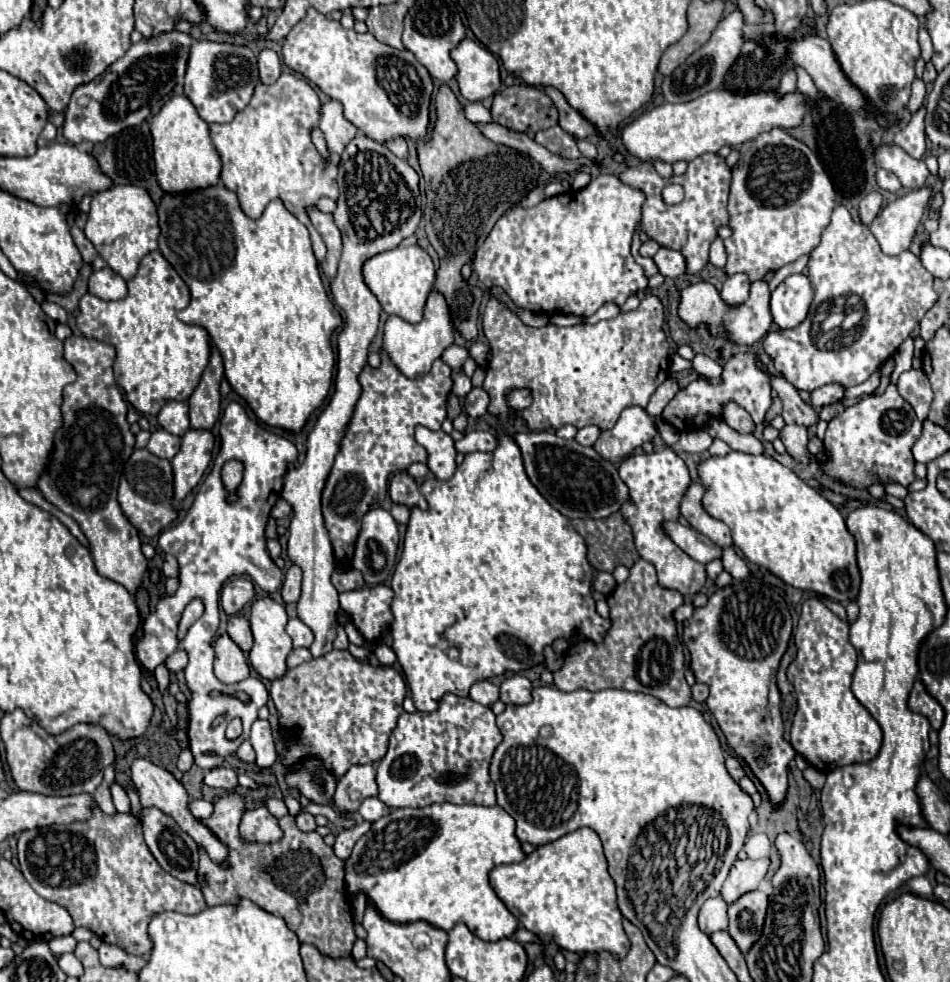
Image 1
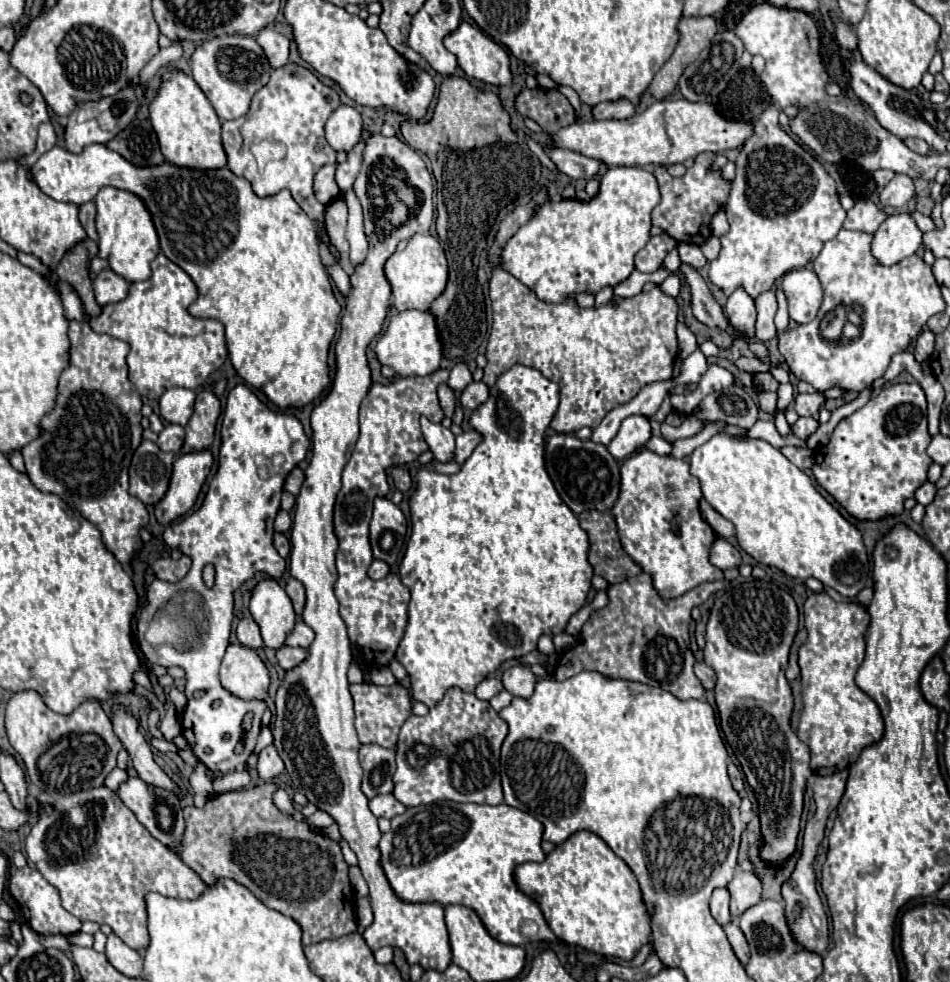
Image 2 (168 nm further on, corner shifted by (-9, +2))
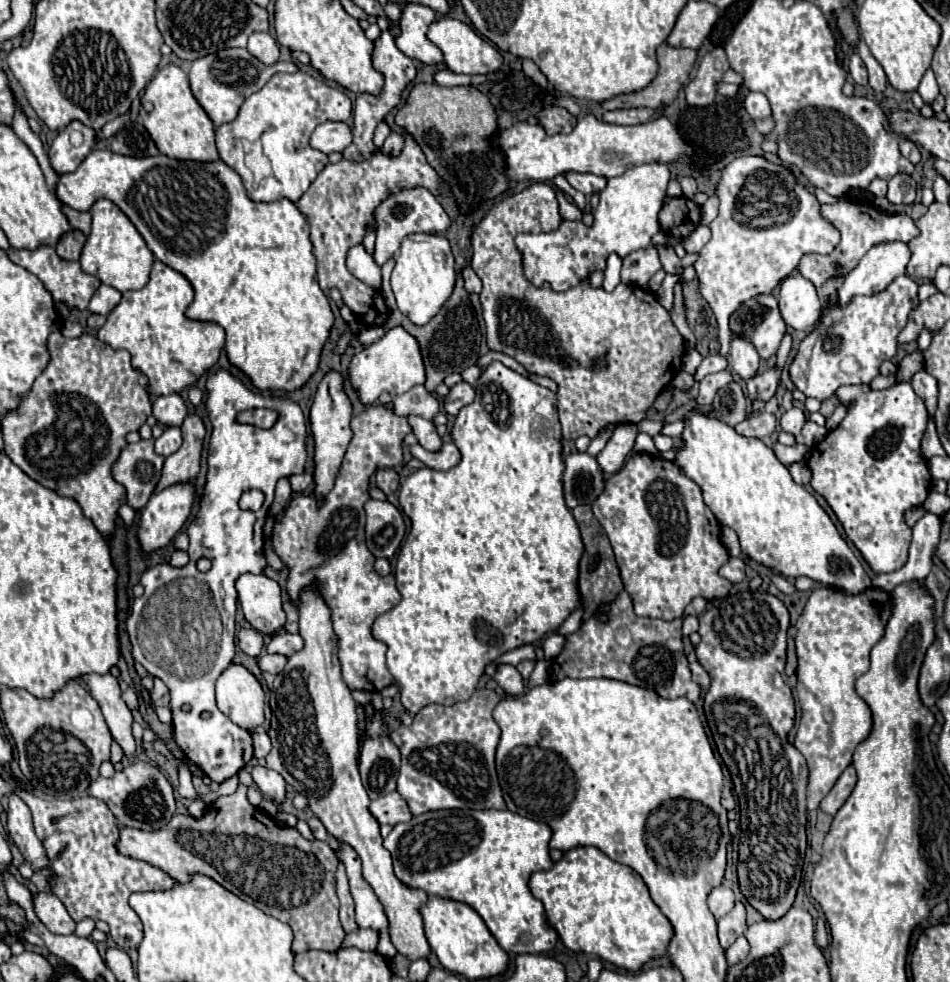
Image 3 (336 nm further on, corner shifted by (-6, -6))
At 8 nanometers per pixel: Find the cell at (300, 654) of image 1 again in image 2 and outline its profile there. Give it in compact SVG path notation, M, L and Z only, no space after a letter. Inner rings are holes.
M283 646L275 652L275 658L279 662L279 666L283 670L291 670L295 668L299 662L303 662L307 658L307 650L305 648L289 648L289 646Z

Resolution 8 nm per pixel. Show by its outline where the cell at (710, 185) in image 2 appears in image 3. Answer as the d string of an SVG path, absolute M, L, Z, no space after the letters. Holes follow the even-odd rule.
M666 196L658 214L660 230L678 240L688 238L702 220L700 206L684 196Z

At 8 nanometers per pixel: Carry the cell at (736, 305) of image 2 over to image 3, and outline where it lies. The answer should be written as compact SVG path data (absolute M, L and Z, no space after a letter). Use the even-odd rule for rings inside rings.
M734 334L730 340L730 364L744 380L752 378L760 366L760 356L754 344L742 334Z

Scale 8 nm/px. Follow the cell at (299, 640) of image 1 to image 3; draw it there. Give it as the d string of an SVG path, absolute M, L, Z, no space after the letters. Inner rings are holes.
M282 630L272 636L272 642L268 644L266 652L268 654L282 654L282 656L290 658L292 654L296 654L302 648L304 648L304 638L300 634L290 634L290 632Z

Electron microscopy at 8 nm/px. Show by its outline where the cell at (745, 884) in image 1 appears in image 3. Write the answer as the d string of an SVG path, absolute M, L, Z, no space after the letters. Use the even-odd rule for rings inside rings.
M736 902L734 908L718 920L718 938L722 948L730 946L730 942L734 942L734 938L742 936L746 930L746 908L742 902Z

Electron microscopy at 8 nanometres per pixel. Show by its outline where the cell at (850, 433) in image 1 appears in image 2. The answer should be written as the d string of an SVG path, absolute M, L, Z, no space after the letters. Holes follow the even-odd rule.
M891 384L873 396L863 408L843 418L833 430L827 446L815 452L813 476L853 518L883 520L903 512L903 502L913 498L915 490L927 482L927 470L933 460L927 456L931 436L927 432L927 400L923 388L915 384Z

